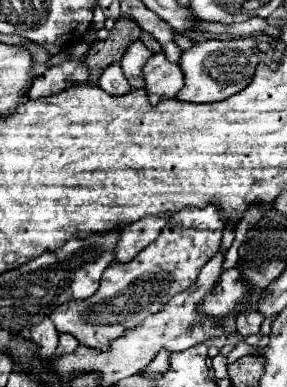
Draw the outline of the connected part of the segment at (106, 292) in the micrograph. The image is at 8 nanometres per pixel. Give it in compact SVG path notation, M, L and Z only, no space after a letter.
M209 204L207 208L183 208L179 214L171 216L159 238L143 248L131 262L113 262L103 272L101 286L91 298L71 300L59 306L51 314L53 324L59 332L75 336L79 344L109 350L111 342L123 336L127 328L141 324L149 314L159 312L171 296L195 284L199 270L211 260L213 254L219 252L225 224L225 216L219 208L215 208L215 204Z

